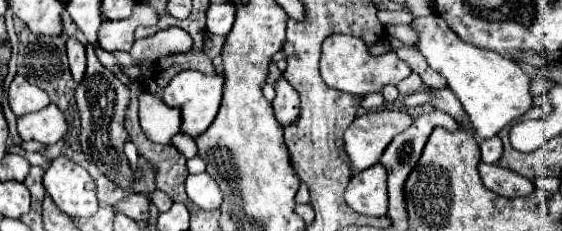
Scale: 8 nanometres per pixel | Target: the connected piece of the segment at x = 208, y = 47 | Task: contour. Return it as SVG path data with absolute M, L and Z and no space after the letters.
M207 34L201 52L203 52L209 60L213 60L215 56L221 54L221 48L223 48L223 46L225 46L225 36L213 36L213 34Z

